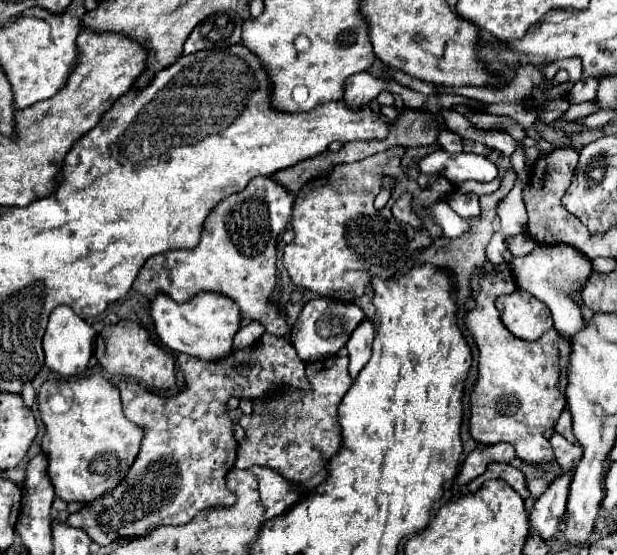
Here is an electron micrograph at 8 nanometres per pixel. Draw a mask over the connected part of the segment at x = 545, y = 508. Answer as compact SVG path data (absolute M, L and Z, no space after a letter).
M573 471L561 473L553 483L549 483L547 491L535 501L535 507L531 511L531 529L539 531L543 539L549 539L555 535L557 525L565 515L571 477L573 477Z

